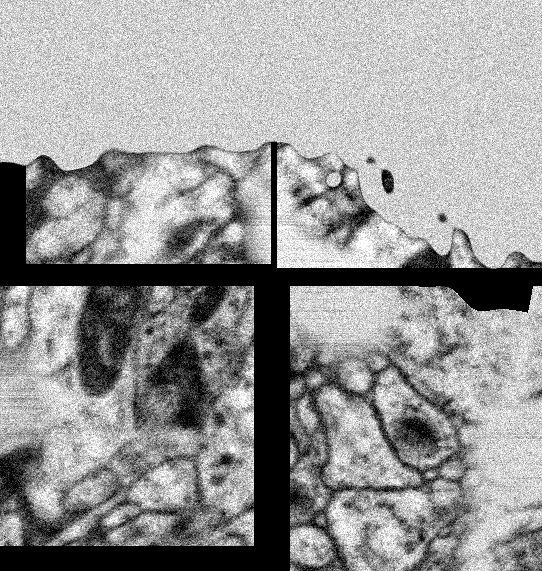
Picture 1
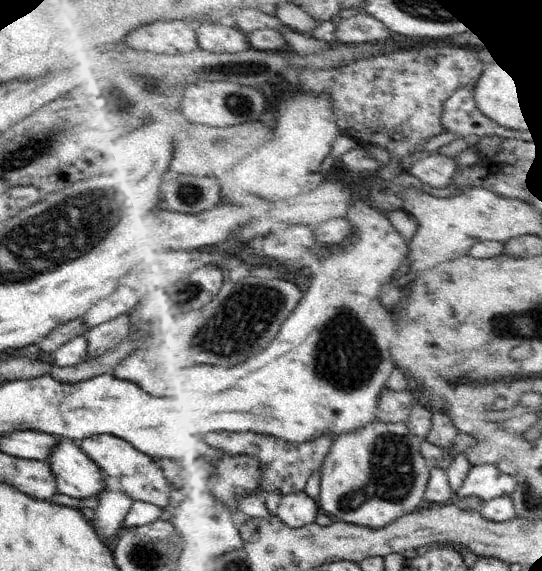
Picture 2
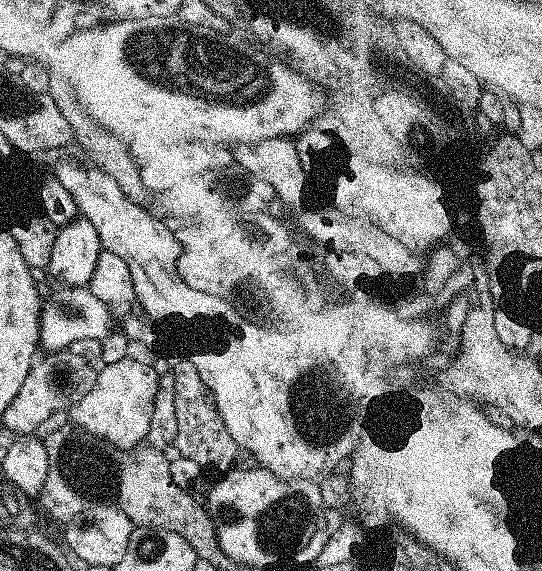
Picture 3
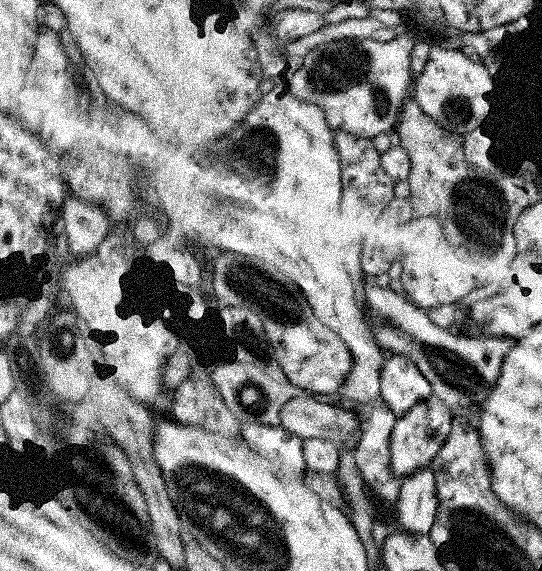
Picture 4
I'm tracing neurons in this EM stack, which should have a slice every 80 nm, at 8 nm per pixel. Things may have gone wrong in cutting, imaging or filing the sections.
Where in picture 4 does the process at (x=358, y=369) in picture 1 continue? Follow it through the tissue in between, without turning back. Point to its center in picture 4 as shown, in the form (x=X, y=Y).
(x=536, y=232)

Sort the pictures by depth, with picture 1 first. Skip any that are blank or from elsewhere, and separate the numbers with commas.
1, 2, 3, 4

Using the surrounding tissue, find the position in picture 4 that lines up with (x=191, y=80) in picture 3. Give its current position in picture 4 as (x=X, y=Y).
(x=236, y=500)

